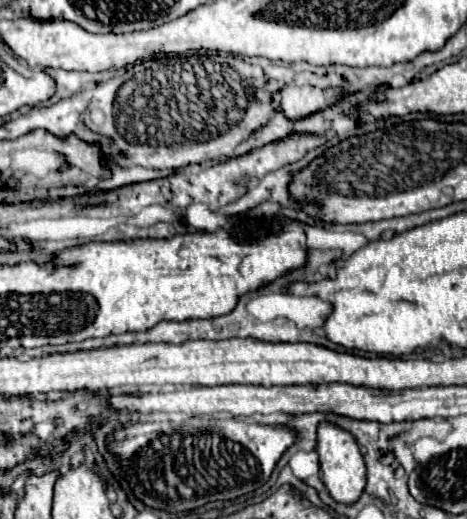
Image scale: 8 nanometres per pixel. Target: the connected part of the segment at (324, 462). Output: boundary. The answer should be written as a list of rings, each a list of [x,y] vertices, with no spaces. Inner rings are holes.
[[[322,421],[318,425],[316,449],[320,455],[320,477],[326,485],[326,489],[330,491],[330,495],[338,503],[358,501],[358,497],[362,495],[362,491],[366,487],[366,467],[364,467],[364,459],[360,455],[360,449],[358,449],[358,443],[354,441],[354,437],[350,437],[350,433],[346,433],[346,429],[338,427],[336,423]]]

